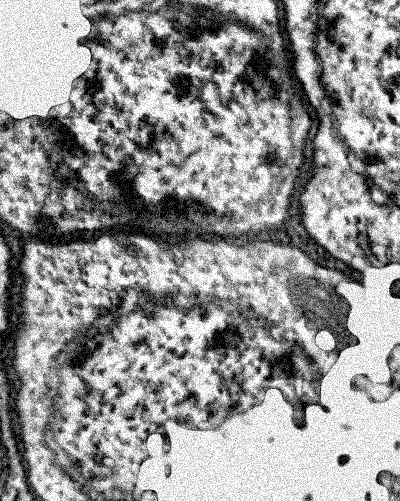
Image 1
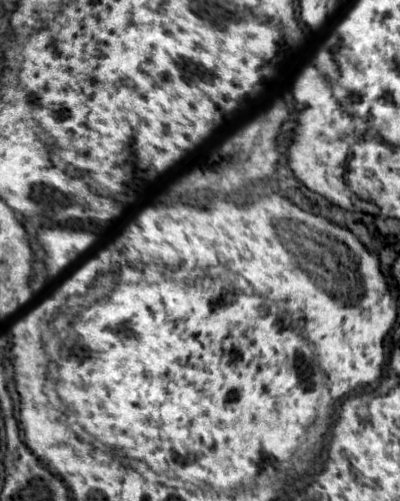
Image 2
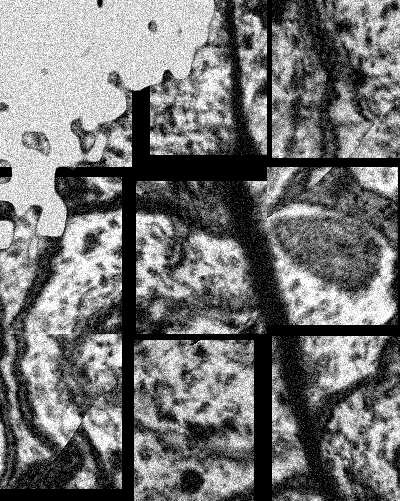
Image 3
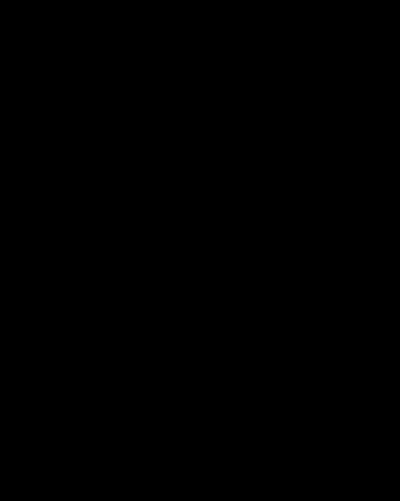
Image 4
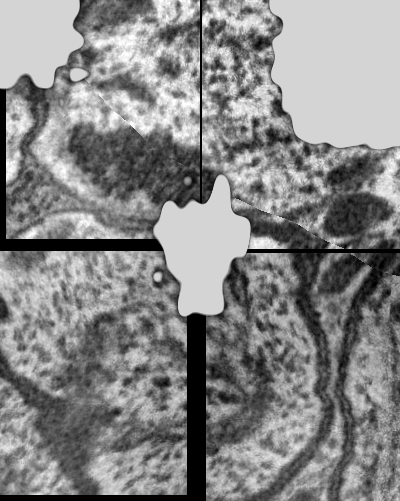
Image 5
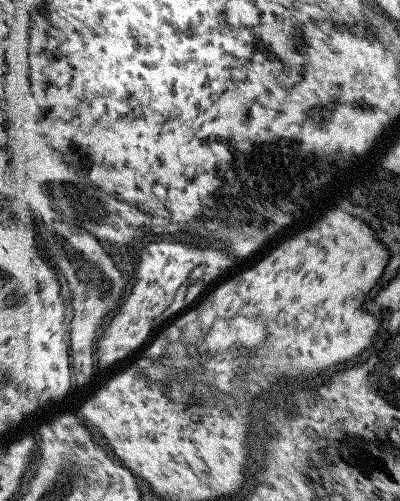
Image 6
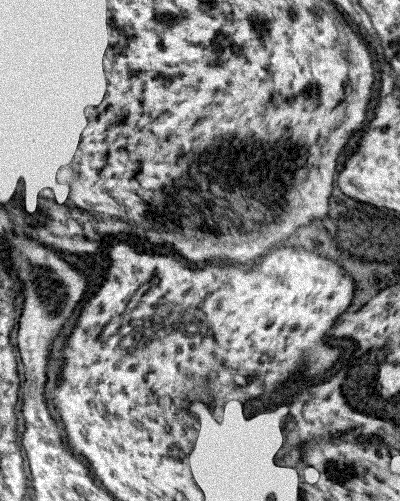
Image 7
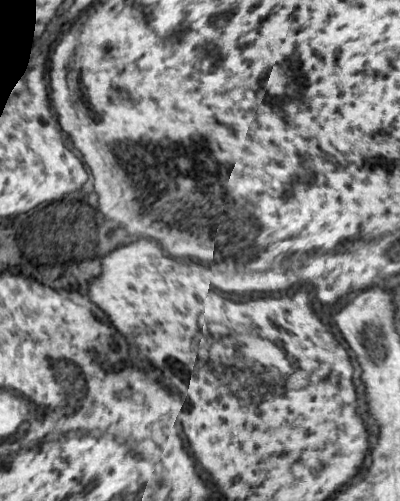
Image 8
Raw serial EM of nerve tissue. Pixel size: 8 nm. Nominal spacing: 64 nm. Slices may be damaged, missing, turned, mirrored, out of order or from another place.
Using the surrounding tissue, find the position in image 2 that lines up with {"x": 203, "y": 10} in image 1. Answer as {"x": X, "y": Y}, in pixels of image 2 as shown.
{"x": 213, "y": 1}

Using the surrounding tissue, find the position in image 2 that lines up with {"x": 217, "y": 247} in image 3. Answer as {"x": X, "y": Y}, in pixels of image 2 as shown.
{"x": 157, "y": 225}

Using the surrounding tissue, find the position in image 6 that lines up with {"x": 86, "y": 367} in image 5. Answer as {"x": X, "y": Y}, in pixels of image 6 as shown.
{"x": 289, "y": 353}

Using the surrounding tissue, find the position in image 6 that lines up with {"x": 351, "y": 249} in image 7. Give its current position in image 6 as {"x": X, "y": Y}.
{"x": 369, "y": 217}

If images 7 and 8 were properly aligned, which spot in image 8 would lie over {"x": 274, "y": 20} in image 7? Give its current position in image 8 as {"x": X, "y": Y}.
{"x": 166, "y": 27}

